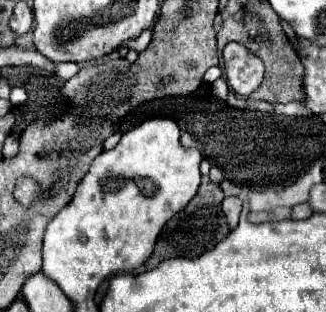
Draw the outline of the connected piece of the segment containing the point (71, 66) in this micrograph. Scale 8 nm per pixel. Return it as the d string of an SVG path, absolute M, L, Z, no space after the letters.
M57 63L53 73L55 73L55 77L57 77L59 81L69 81L79 70L80 66L75 65L75 63Z

